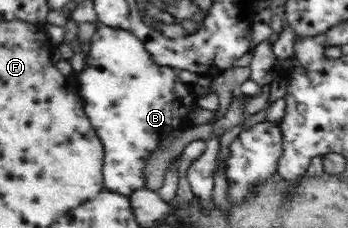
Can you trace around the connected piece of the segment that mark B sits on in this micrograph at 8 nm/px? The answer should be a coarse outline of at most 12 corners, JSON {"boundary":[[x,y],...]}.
{"boundary":[[97,27],[78,89],[104,184],[144,161],[199,108],[130,30]]}

